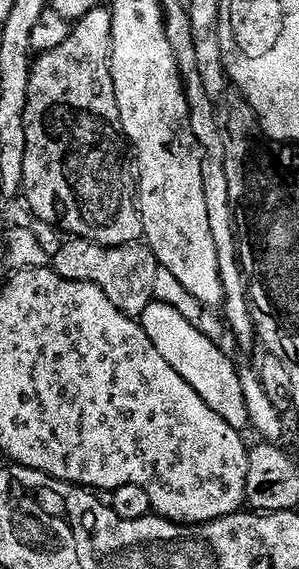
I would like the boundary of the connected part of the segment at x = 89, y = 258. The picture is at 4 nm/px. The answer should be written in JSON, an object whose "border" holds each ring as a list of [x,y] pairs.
{"border":[[[72,237],[61,247],[53,252],[50,257],[51,268],[56,270],[62,279],[70,279],[78,283],[94,283],[106,291],[110,303],[118,307],[127,317],[139,319],[142,311],[154,300],[154,283],[160,269],[160,262],[152,254],[147,244],[135,245],[99,245],[81,237]]]}

